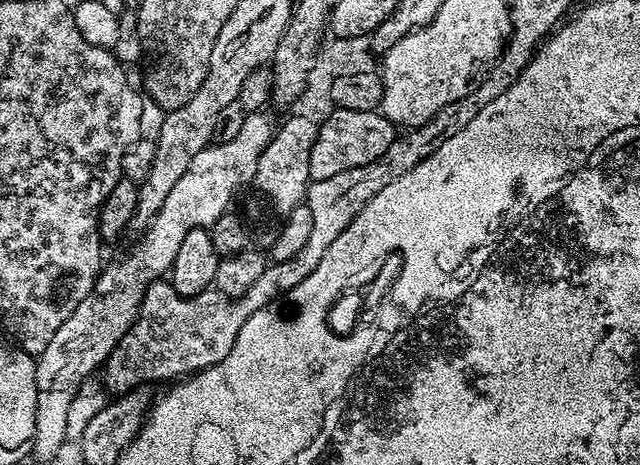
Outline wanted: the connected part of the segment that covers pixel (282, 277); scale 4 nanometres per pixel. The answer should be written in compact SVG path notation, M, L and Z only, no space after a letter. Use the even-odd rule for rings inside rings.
M474 90L468 96L445 105L425 124L398 135L389 146L388 154L381 156L376 162L337 172L337 176L329 176L329 180L311 182L305 204L309 212L313 212L313 229L309 231L305 248L301 248L301 252L297 252L293 260L266 266L261 276L253 280L249 292L239 298L226 298L220 290L214 288L186 298L171 287L170 281L153 282L141 300L139 315L101 367L102 385L112 395L128 394L130 390L151 384L147 382L165 382L169 378L182 380L225 360L229 348L233 348L237 332L241 332L241 324L245 324L245 320L249 320L253 312L264 310L280 296L297 288L297 284L301 284L301 280L305 280L305 276L309 276L309 272L313 272L313 268L321 264L321 256L329 252L329 244L333 244L333 240L337 240L337 236L341 236L341 232L345 232L345 228L353 224L357 212L361 212L361 208L365 208L365 204L369 204L369 200L373 200L373 196L377 196L377 192L381 192L385 184L399 178L405 166L399 159L399 154L418 156L422 150L428 150L432 154L450 137L457 136L475 116L477 111Z

